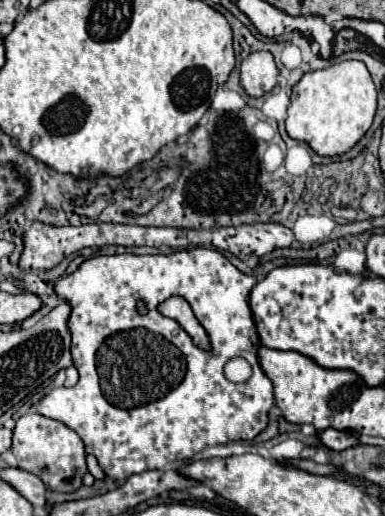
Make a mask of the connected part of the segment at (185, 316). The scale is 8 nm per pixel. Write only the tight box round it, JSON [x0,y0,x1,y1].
[157,295,209,349]

